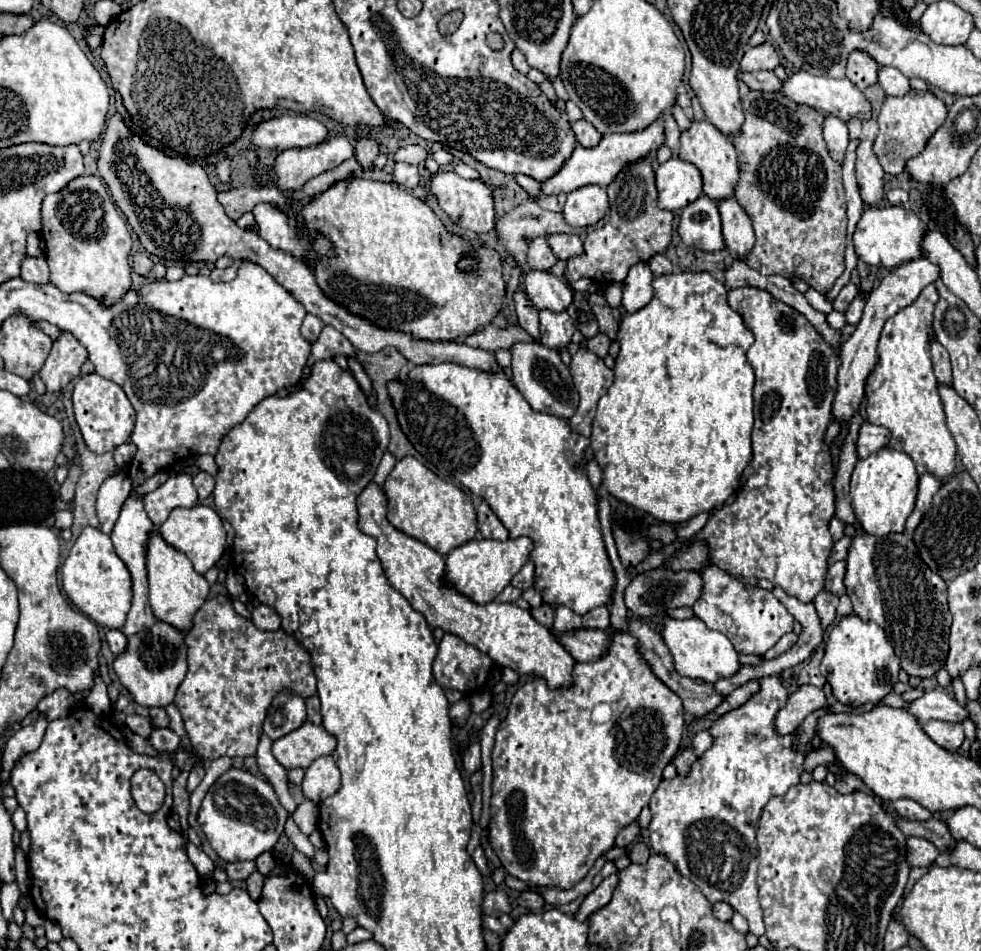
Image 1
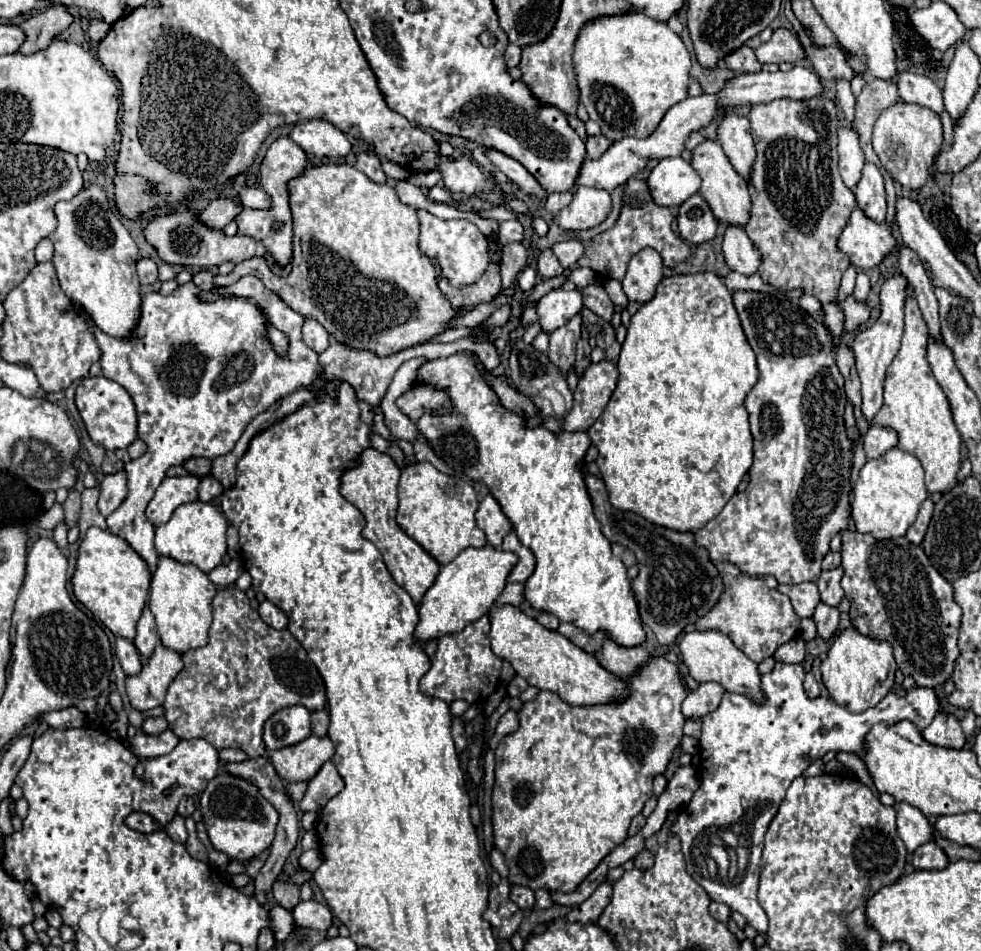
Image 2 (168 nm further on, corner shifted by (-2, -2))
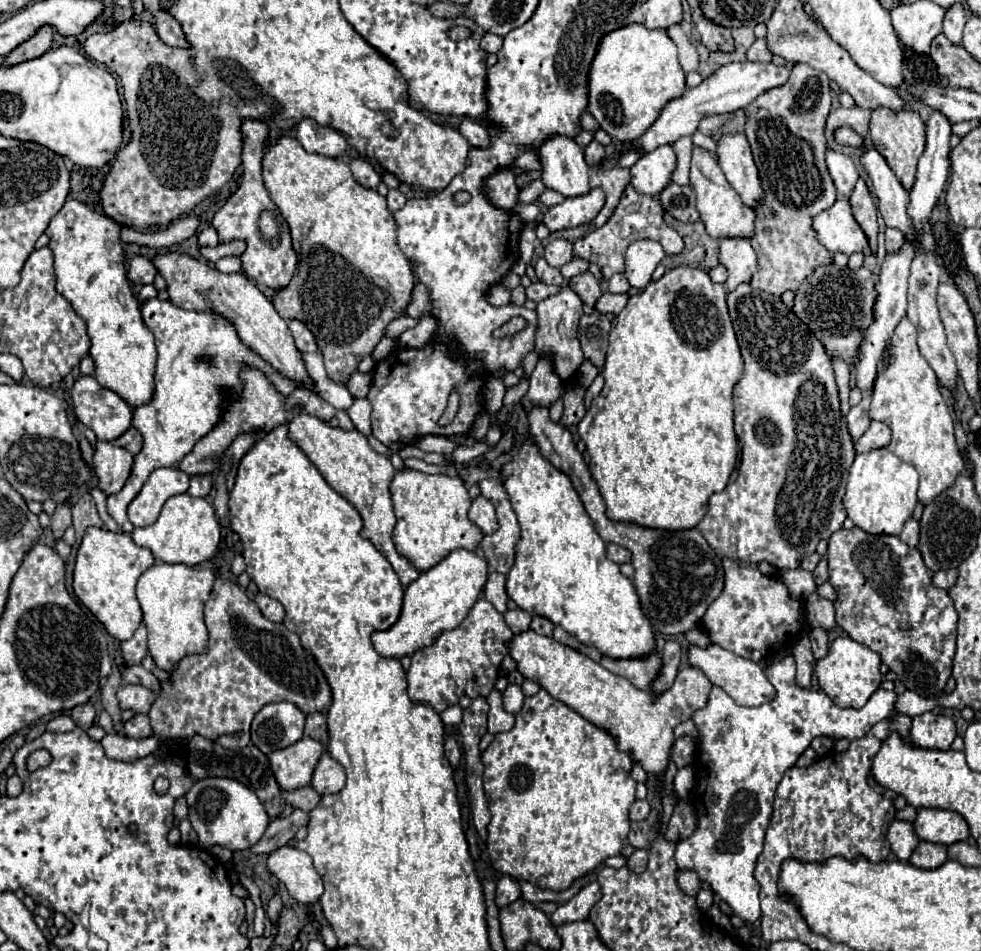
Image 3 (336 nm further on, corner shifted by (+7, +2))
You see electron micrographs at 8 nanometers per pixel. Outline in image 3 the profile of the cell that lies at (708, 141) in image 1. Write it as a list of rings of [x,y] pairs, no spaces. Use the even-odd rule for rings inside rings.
[[[693,148],[691,160],[691,186],[697,194],[697,210],[705,224],[705,230],[711,238],[753,238],[755,232],[755,212],[745,206],[731,184],[725,180],[717,160],[703,148]]]

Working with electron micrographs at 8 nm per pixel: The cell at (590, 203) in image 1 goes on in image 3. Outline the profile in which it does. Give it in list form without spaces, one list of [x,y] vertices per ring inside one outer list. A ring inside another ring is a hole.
[[[591,188],[589,194],[575,196],[575,198],[565,198],[563,204],[551,206],[545,216],[543,224],[555,232],[555,230],[565,230],[565,228],[575,228],[585,222],[591,222],[599,210],[605,204],[605,194],[601,188]]]

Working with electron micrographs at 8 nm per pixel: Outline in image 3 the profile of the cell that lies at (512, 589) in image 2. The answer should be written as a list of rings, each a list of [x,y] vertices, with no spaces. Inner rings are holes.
[[[491,572],[489,574],[489,580],[485,584],[485,590],[483,590],[483,596],[501,612],[505,614],[507,612],[507,590],[505,590],[505,576],[499,574],[499,572]]]

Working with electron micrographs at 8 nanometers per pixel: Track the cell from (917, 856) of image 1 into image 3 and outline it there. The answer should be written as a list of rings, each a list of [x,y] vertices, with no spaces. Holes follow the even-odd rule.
[[[921,840],[919,846],[913,850],[909,862],[915,868],[939,868],[947,860],[947,848],[943,844],[933,844]]]

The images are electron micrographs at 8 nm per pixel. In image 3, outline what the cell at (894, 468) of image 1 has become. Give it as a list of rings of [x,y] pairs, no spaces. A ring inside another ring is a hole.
[[[887,448],[857,454],[849,470],[847,492],[843,498],[847,516],[855,522],[857,528],[869,534],[899,536],[901,528],[905,526],[905,520],[911,518],[913,508],[917,504],[917,482],[919,482],[917,470],[911,464],[897,458]]]

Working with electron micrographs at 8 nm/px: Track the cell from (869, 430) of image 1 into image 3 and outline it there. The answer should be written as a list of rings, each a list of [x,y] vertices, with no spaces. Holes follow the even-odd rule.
[[[871,422],[869,430],[857,440],[855,450],[857,454],[871,452],[875,448],[885,448],[889,442],[891,442],[891,428],[883,422]]]

